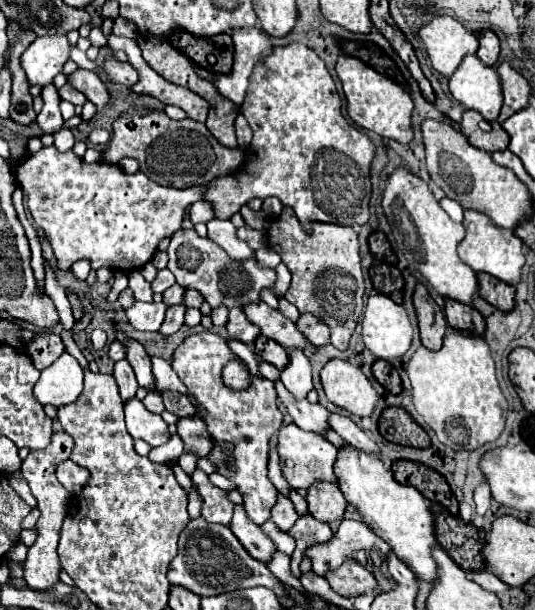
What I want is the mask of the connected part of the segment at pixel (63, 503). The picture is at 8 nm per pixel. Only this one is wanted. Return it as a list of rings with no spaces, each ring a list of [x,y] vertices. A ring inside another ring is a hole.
[[[53,432],[51,442],[47,448],[41,450],[29,450],[29,456],[23,460],[21,466],[21,474],[27,478],[33,496],[37,498],[37,508],[41,512],[39,520],[37,520],[37,540],[35,544],[29,548],[27,552],[27,560],[23,562],[23,572],[25,572],[25,580],[27,586],[39,592],[51,590],[57,582],[61,582],[59,572],[61,572],[61,562],[59,562],[59,554],[57,554],[57,546],[59,546],[59,532],[61,532],[61,524],[67,516],[69,510],[69,500],[71,494],[59,484],[57,476],[55,476],[55,468],[59,462],[67,460],[69,454],[73,450],[73,438],[67,432]]]

